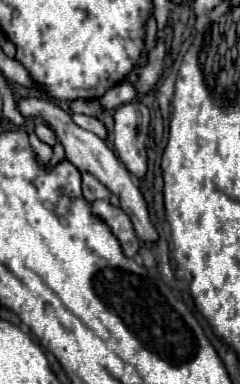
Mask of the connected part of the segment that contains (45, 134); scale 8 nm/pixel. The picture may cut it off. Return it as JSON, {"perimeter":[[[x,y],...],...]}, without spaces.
{"perimeter":[[[47,124],[35,126],[35,134],[37,134],[37,138],[39,138],[41,142],[45,142],[45,144],[49,144],[49,146],[55,146],[55,142],[57,142],[53,130],[51,130]]]}

